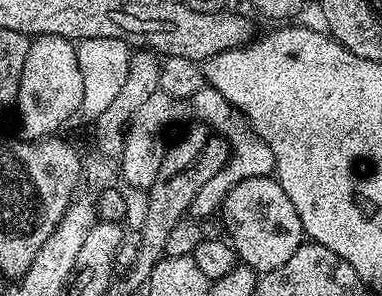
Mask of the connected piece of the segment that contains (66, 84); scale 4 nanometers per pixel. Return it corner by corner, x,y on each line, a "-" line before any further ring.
51,34
35,37
28,48
28,56
24,60
24,72
18,81
16,110
22,113
18,118
19,124
22,125
21,137
26,140
41,140
57,135
61,131
58,129
70,117
73,119
77,115
80,100
84,100
84,80
80,76
78,52
75,43
69,38
52,36

